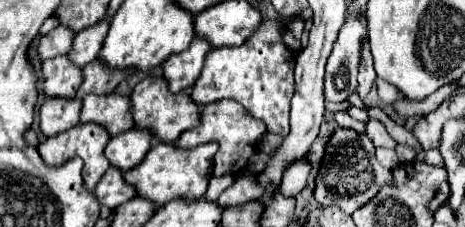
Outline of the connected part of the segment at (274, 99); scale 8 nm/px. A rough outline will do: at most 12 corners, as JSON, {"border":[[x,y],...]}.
{"border":[[265,21],[213,49],[191,87],[199,107],[235,99],[289,133],[297,53]]}

